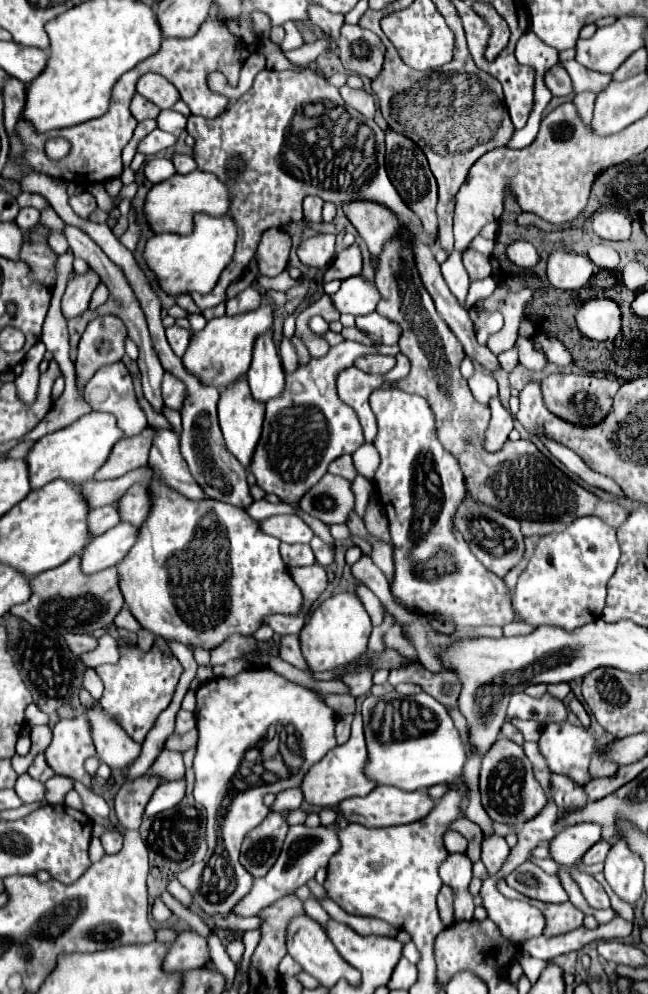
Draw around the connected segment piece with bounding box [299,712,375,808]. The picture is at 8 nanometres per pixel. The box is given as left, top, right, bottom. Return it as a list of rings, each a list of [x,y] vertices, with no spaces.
[[[355,712],[349,742],[327,752],[327,756],[319,760],[319,764],[313,764],[307,776],[303,778],[299,786],[299,790],[303,792],[303,800],[315,808],[337,808],[337,804],[345,798],[367,796],[375,788],[375,782],[371,784],[371,780],[363,774],[365,764],[367,764],[367,748],[363,738],[363,722],[361,722],[361,714]]]

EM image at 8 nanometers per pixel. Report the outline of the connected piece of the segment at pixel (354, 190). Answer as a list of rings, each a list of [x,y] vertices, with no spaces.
[[[313,68],[305,70],[261,70],[255,76],[253,86],[233,104],[229,110],[225,110],[219,118],[207,120],[201,116],[189,116],[187,118],[187,132],[195,138],[193,146],[193,158],[197,162],[197,170],[213,172],[231,188],[231,208],[229,216],[235,220],[237,226],[237,246],[235,256],[231,264],[223,270],[223,276],[219,278],[219,284],[209,294],[191,294],[195,304],[205,310],[213,308],[219,302],[225,302],[225,290],[227,286],[243,274],[243,270],[249,266],[249,262],[255,256],[257,244],[261,234],[271,226],[285,226],[285,224],[297,224],[303,222],[303,198],[307,194],[319,196],[323,200],[331,200],[337,206],[351,200],[375,200],[393,212],[399,214],[399,218],[415,224],[419,234],[423,232],[421,220],[403,204],[403,198],[391,184],[387,170],[385,170],[385,134],[375,124],[375,120],[365,120],[363,114],[353,110],[343,102],[339,96],[339,90],[327,82],[323,74],[317,74]]]

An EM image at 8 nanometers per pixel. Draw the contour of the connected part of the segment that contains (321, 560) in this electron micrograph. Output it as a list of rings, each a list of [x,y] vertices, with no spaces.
[[[313,536],[313,540],[311,540],[309,544],[311,544],[311,548],[313,548],[313,554],[315,554],[317,564],[321,564],[321,566],[329,566],[329,564],[333,562],[333,558],[335,558],[335,550],[333,550],[331,544],[323,542],[319,536]]]

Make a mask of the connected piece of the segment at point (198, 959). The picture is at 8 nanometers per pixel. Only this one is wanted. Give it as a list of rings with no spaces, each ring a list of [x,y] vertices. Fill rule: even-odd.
[[[179,932],[163,960],[163,972],[185,972],[201,968],[209,960],[207,940],[197,932]]]

